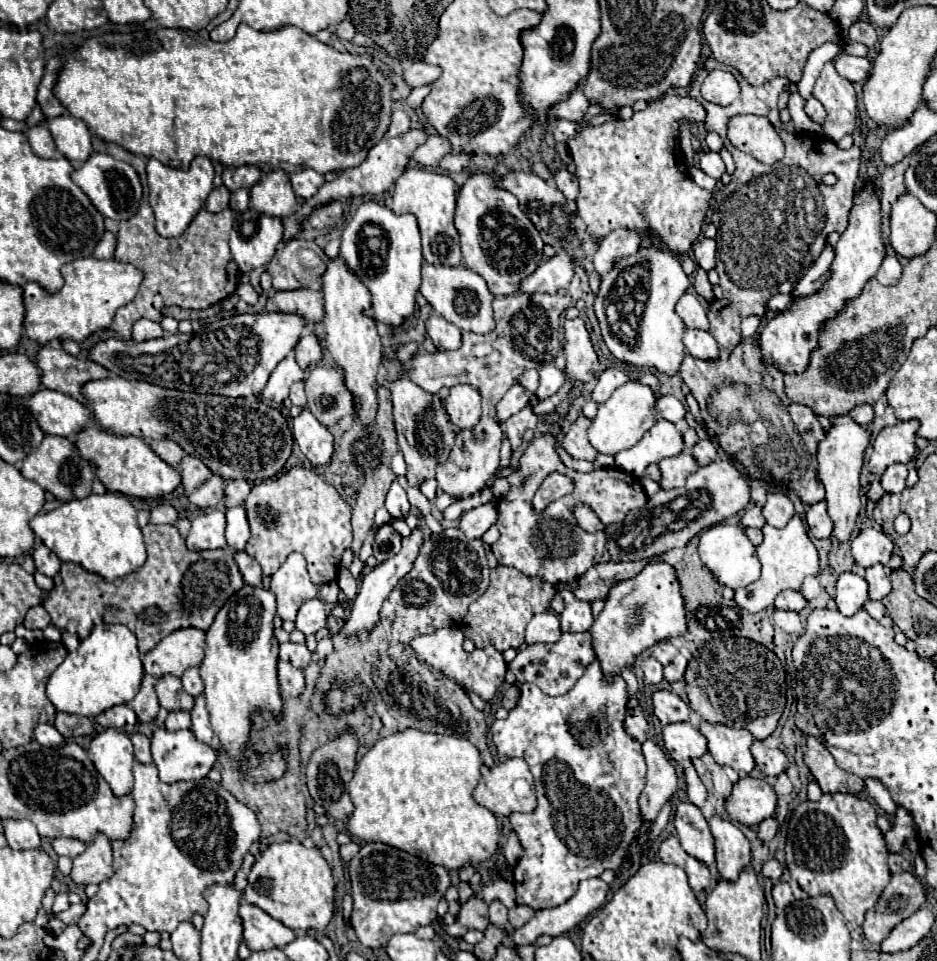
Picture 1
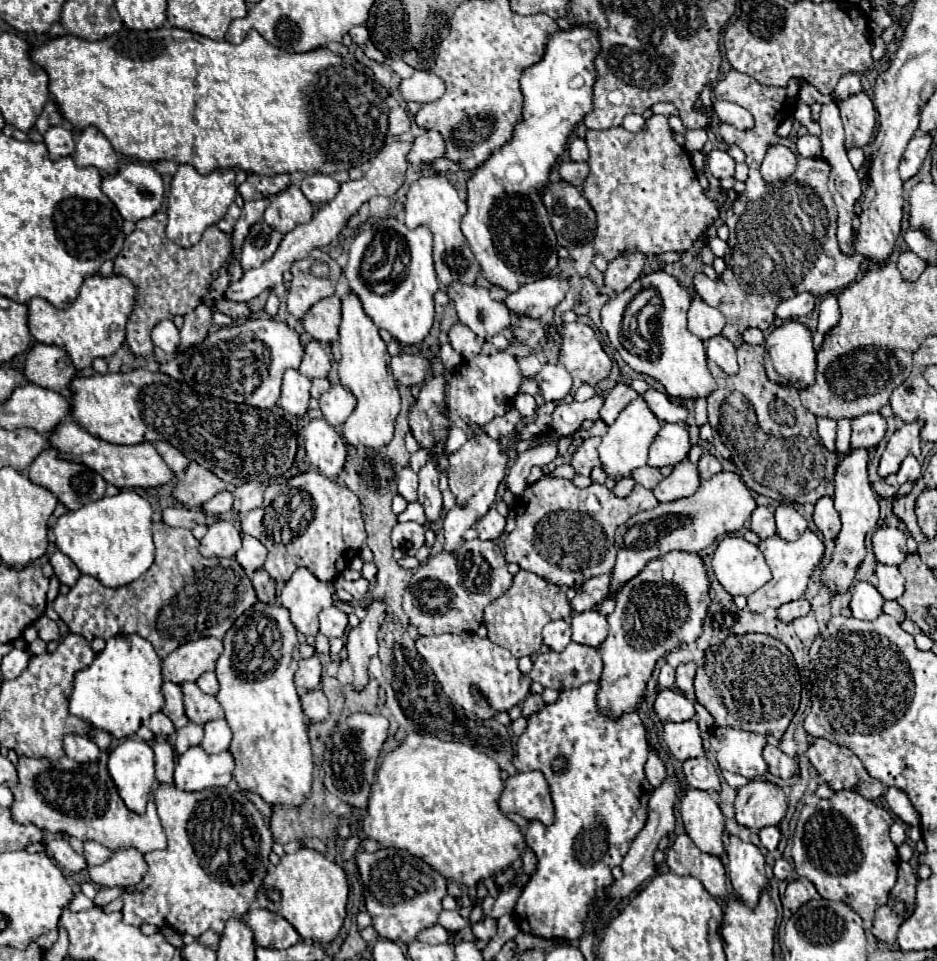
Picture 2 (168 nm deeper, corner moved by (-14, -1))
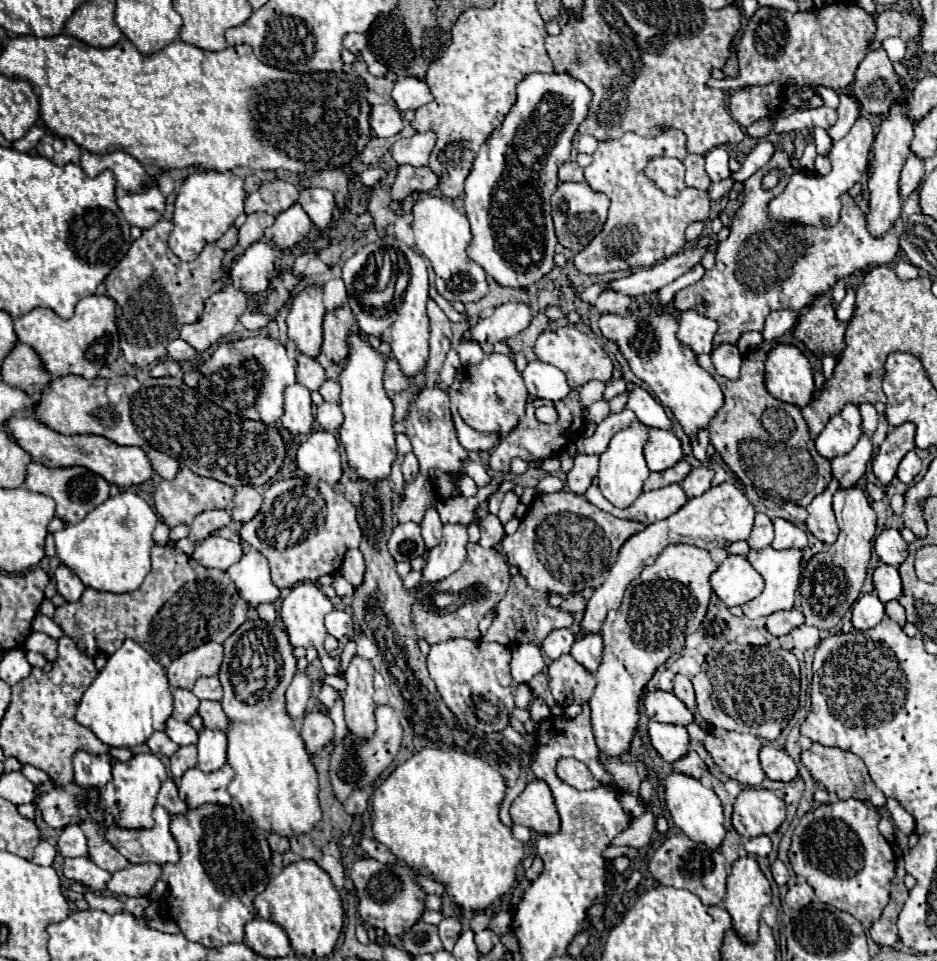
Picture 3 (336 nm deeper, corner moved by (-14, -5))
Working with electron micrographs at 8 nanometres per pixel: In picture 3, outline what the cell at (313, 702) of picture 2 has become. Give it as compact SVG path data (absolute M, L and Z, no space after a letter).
M310 710L304 716L302 732L300 732L308 754L318 754L324 746L328 746L334 738L334 722L326 712Z

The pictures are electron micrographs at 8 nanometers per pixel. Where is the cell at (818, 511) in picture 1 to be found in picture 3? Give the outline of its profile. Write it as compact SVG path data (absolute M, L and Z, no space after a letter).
M833 478L828 488L822 494L818 494L806 508L808 510L806 526L824 544L834 544L838 538L838 524L832 510L832 496L838 488L839 483Z

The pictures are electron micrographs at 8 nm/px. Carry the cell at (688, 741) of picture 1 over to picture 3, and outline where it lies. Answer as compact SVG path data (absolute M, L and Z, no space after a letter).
M648 722L648 734L654 750L666 760L676 762L688 752L688 732L684 726L662 724L662 722Z

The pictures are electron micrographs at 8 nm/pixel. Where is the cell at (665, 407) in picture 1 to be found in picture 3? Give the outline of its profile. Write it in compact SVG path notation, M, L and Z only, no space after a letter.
M634 386L634 390L628 394L626 408L630 408L636 414L638 422L642 422L648 428L662 428L662 430L670 430L672 428L672 422L666 416L662 404L656 402L650 396L650 392L640 388L640 386Z

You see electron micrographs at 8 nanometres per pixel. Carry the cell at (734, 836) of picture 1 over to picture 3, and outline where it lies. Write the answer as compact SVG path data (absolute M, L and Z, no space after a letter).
M744 856L734 862L732 876L728 876L728 892L724 896L724 908L732 916L732 924L736 934L742 942L752 944L758 938L758 926L760 926L760 914L762 908L772 902L772 890L766 876L760 872L758 862L752 856Z

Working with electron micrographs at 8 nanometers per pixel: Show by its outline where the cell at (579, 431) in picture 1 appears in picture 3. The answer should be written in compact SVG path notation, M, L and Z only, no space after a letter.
M576 454L574 466L566 476L566 488L574 494L584 494L596 474L598 474L598 456Z

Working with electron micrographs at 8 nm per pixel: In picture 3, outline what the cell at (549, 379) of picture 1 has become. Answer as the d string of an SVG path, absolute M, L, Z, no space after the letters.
M540 360L528 362L526 368L520 372L530 396L534 398L548 398L560 400L570 392L566 376L562 370L554 368L552 364L544 364Z

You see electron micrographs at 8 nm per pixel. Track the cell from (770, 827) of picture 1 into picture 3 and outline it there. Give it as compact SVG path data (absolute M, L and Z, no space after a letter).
M756 836L756 838L748 838L744 848L752 856L768 856L772 850L772 842L768 836Z

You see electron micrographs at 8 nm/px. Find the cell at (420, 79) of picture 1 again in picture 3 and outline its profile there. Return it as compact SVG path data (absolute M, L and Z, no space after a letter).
M402 78L402 80L398 80L394 84L392 98L394 98L396 106L400 108L400 112L406 112L406 110L416 110L416 108L432 102L434 96L430 94L424 80Z

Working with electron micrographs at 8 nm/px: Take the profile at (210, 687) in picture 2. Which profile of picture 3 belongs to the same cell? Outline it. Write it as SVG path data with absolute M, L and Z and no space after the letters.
M218 676L198 678L198 682L194 684L192 692L194 692L200 700L220 700L220 698L222 698L222 684L220 684Z

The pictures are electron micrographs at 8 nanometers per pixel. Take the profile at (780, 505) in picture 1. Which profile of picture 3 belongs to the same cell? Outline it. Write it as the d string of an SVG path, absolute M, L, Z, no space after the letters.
M774 518L772 520L774 524L774 542L772 542L772 548L778 548L778 550L784 550L784 548L806 548L808 546L808 536L804 530L796 528L792 522L784 520L784 518Z

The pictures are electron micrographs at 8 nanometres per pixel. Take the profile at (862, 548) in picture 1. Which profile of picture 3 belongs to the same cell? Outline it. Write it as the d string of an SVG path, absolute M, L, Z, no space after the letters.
M894 528L882 530L882 534L874 542L874 548L880 560L890 566L900 566L908 556L908 544L900 536L900 532Z

